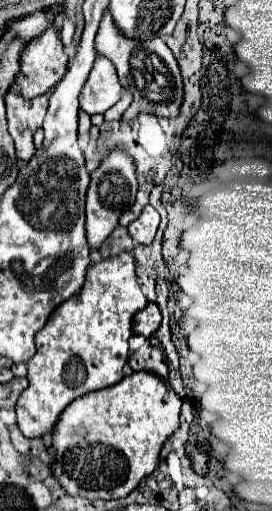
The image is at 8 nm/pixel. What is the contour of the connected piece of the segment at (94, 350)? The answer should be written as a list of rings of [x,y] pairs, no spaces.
[[[129,252],[107,258],[87,270],[85,284],[77,296],[63,302],[35,334],[37,354],[27,362],[29,386],[17,400],[17,426],[25,438],[43,438],[53,432],[61,412],[79,396],[113,386],[123,378],[123,366],[129,360],[129,338],[133,336],[133,316],[147,306],[147,298],[139,288],[135,274],[135,258]]]

